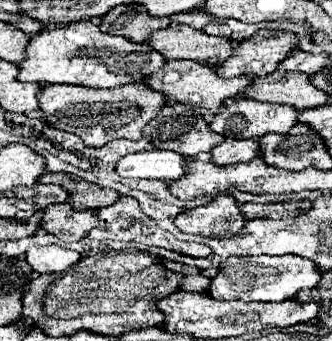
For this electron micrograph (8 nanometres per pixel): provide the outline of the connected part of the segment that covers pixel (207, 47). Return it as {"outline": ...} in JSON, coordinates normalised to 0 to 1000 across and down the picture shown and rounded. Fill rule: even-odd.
{"outline":[[[521,73],[491,91],[467,91],[449,132],[491,155],[497,173],[581,173],[623,191],[654,191],[690,173],[720,120],[642,109],[575,73]]]}

